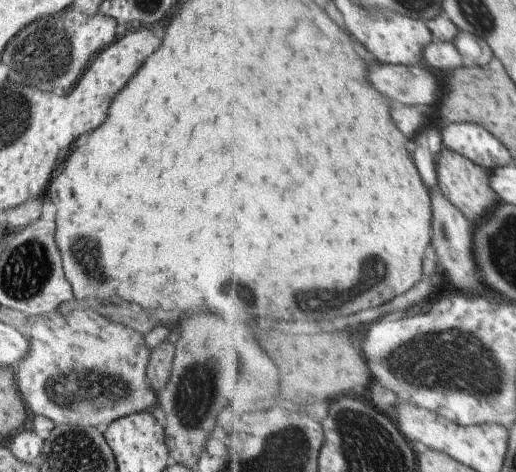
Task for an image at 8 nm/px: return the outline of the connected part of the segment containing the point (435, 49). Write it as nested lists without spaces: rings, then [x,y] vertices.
[[[438,39],[425,47],[423,61],[424,65],[439,74],[459,71],[460,67],[465,67],[465,59],[459,53],[458,47],[455,47],[455,43],[442,42]]]

